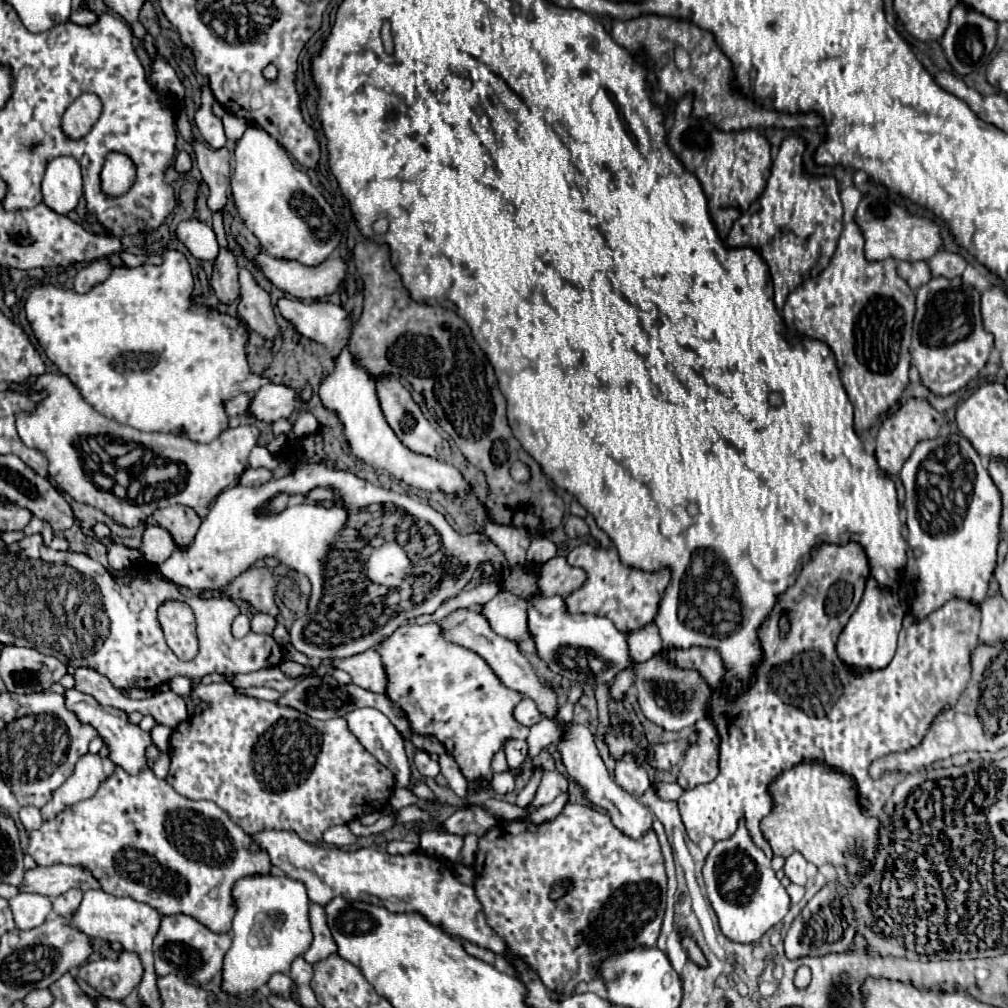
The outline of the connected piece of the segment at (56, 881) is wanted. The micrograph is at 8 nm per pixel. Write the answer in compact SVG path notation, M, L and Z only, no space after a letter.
M57 863L57 865L49 865L49 867L27 869L25 877L19 885L19 891L39 893L49 899L55 899L57 895L61 895L73 887L77 887L81 891L101 889L101 885L97 885L97 879L87 869Z

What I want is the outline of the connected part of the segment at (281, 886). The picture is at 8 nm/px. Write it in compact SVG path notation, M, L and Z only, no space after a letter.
M285 875L243 877L233 889L233 899L237 903L233 945L225 953L221 991L249 999L273 973L289 973L293 959L309 949L313 939L309 927L309 899L305 885Z

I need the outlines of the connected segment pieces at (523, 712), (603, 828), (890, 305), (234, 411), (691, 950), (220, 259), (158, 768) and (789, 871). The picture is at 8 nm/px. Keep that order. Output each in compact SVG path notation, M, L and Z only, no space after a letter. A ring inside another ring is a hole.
M523 697L521 703L515 707L515 719L517 719L519 723L527 725L527 727L531 727L531 725L535 725L537 721L541 721L541 717L543 717L543 713L541 713L539 707L535 705L535 701L529 699L529 697Z
M567 803L563 807L563 811L549 823L541 823L541 825L533 825L531 821L523 819L523 821L497 821L497 825L493 829L489 829L489 833L485 833L479 839L479 849L475 853L475 895L483 905L483 913L487 917L489 927L507 943L509 953L513 953L515 957L521 957L525 963L529 963L531 969L537 971L537 975L541 977L543 985L555 993L563 993L565 985L579 973L581 967L587 967L587 971L595 971L593 965L597 965L597 961L603 961L609 953L621 953L621 949L631 949L633 945L655 945L659 931L661 931L661 923L663 923L663 915L665 915L665 899L667 899L667 873L665 873L665 863L663 863L663 853L661 853L661 845L657 839L657 833L653 829L649 829L643 837L639 839L631 839L629 835L625 835L623 831L619 831L611 817L591 805L579 805L579 803ZM561 877L569 877L573 881L573 893L565 895L565 901L549 901L549 885L553 885L553 881L559 881Z
M847 223L839 237L839 245L829 267L815 279L803 281L789 297L783 307L783 323L789 333L809 339L819 339L831 347L839 373L843 373L841 383L855 407L855 431L865 431L873 427L879 417L893 407L907 383L909 383L909 345L911 345L911 323L915 315L915 293L909 289L907 281L897 275L895 259L885 259L883 263L871 263L863 255L863 237L857 223Z
M245 393L233 397L231 401L225 403L227 415L229 415L229 417L235 417L235 415L245 415L245 413L249 413L249 403L251 403L251 399L249 399L249 395L245 395Z
M683 939L683 947L687 949L689 957L691 957L697 965L707 965L707 961L705 961L705 957L703 957L701 949L695 945L695 941L691 941L691 939Z
M219 249L219 255L213 265L213 275L211 275L211 287L219 301L223 303L235 303L237 301L237 261L235 255L229 249Z
M163 751L163 753L159 755L159 759L155 761L153 773L155 773L159 779L165 779L165 777L167 777L167 773L169 773L169 757L167 757L167 751Z
M791 853L787 859L785 859L785 865L783 865L783 871L785 875L797 883L797 885L805 885L805 867L807 867L807 861L801 853Z

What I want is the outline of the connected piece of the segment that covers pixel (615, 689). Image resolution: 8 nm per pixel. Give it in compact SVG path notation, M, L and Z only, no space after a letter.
M631 669L621 671L611 683L609 683L609 697L613 701L623 701L627 697L627 693L633 689L635 683L635 673Z

